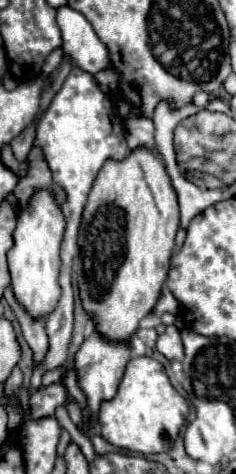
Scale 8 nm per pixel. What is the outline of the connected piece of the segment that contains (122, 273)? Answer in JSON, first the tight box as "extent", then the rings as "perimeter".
{"extent":[78,148,180,342],"perimeter":[[[138,148],[130,152],[122,162],[108,160],[96,176],[96,182],[88,194],[88,202],[82,216],[78,246],[80,246],[80,272],[78,288],[80,300],[86,314],[94,320],[96,330],[104,340],[110,342],[130,342],[138,330],[138,324],[148,316],[158,298],[162,284],[170,268],[170,256],[174,248],[174,236],[180,228],[180,212],[176,192],[172,188],[170,176],[166,174],[164,162],[154,150]]]}

